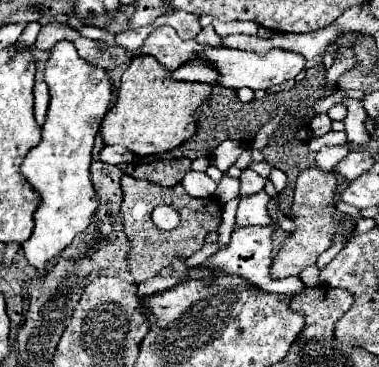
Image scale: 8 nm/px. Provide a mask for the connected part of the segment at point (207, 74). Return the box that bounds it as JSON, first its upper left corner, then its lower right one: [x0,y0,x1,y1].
[171,57,219,85]

